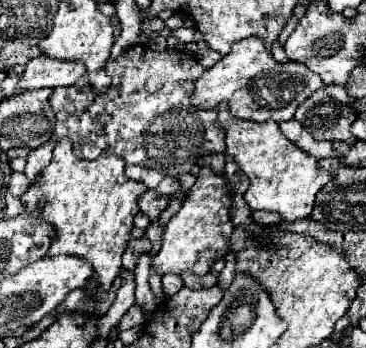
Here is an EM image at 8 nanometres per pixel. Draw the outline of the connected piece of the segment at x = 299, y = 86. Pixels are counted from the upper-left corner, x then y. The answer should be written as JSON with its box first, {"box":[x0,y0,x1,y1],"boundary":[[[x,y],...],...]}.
{"box":[190,37,326,121],"boundary":[[[248,37],[232,45],[232,51],[222,57],[214,67],[206,69],[200,79],[194,81],[194,91],[190,93],[190,101],[196,107],[214,109],[218,103],[228,101],[230,113],[238,119],[248,121],[290,121],[294,117],[296,107],[310,97],[316,89],[326,87],[322,79],[312,73],[302,63],[278,63],[262,45],[258,37]]]}

